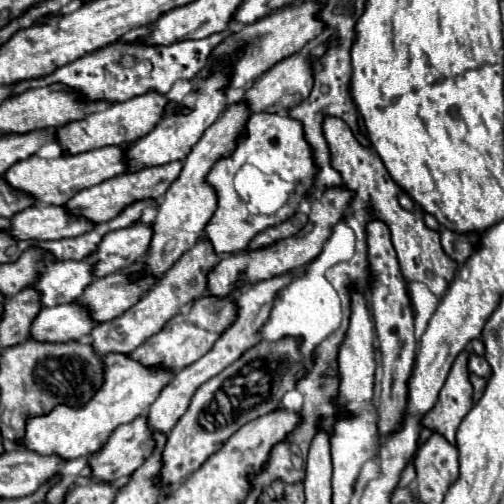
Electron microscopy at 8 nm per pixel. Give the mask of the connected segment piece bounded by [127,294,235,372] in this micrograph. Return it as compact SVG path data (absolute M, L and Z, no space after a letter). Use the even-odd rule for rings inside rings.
M229 294L227 298L211 298L211 296L199 298L189 308L189 314L177 314L177 316L173 316L161 328L161 332L157 332L151 338L147 338L137 350L129 352L127 356L133 358L135 362L141 362L149 370L169 370L169 372L177 372L177 370L193 364L203 354L207 354L211 350L213 342L221 336L223 330L227 330L231 326L233 320L235 320L233 294ZM215 306L221 306L221 310L215 312L213 310Z

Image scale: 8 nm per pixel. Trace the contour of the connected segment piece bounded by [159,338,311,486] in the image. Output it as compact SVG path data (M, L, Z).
M281 338L277 342L259 342L221 374L205 382L195 392L187 412L179 418L167 436L167 444L161 456L159 480L171 486L193 474L243 424L277 408L279 396L295 386L295 380L309 364L309 360L299 360L299 344L295 338Z

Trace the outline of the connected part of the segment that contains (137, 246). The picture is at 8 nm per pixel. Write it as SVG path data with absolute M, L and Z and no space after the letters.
M133 224L105 234L93 252L93 274L103 278L135 264L147 252L151 234L149 224Z

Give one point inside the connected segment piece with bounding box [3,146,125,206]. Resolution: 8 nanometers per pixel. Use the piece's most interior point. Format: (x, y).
(53, 182)

